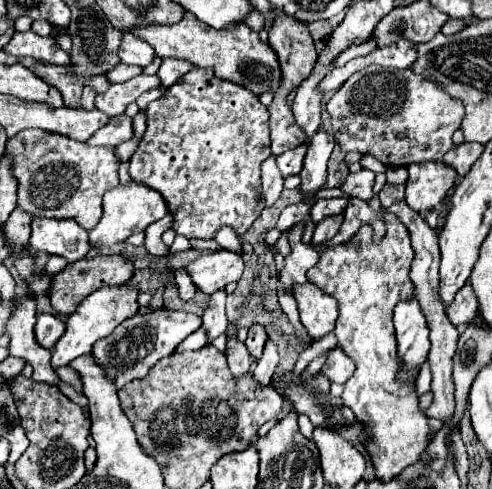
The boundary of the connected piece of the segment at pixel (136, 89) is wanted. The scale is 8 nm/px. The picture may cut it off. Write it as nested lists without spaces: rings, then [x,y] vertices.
[[[141,74],[141,76],[135,76],[135,78],[127,80],[127,82],[123,82],[123,84],[113,84],[105,94],[97,96],[95,106],[99,110],[103,110],[105,114],[109,114],[109,116],[119,116],[143,92],[159,88],[159,86],[161,86],[161,80],[157,76]]]

